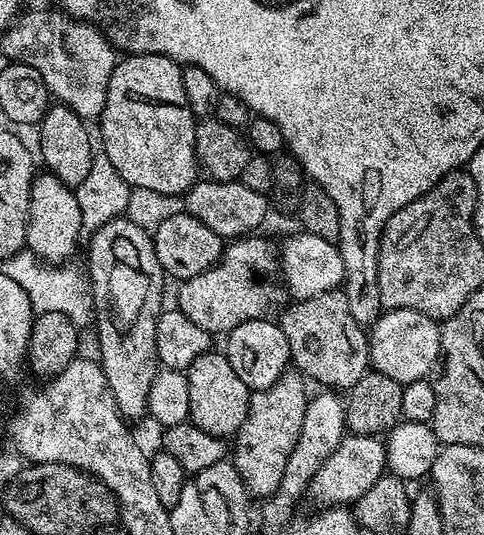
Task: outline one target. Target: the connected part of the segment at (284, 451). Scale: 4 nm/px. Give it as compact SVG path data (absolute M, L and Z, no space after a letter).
M290 368L275 380L275 384L271 384L271 388L254 390L249 395L247 420L243 420L231 442L231 461L254 499L268 499L283 480L287 460L295 448L295 440L299 440L299 428L303 428L303 416L309 403L305 386L305 375Z

